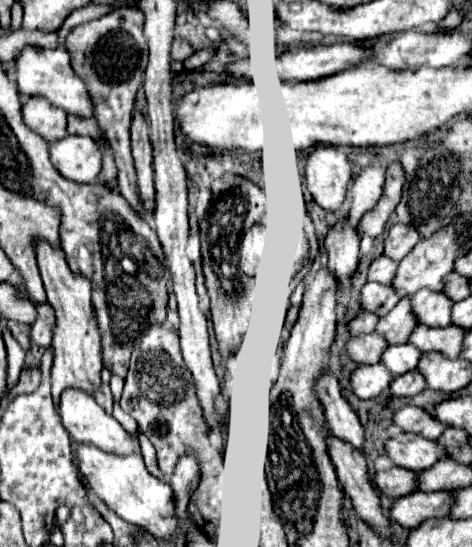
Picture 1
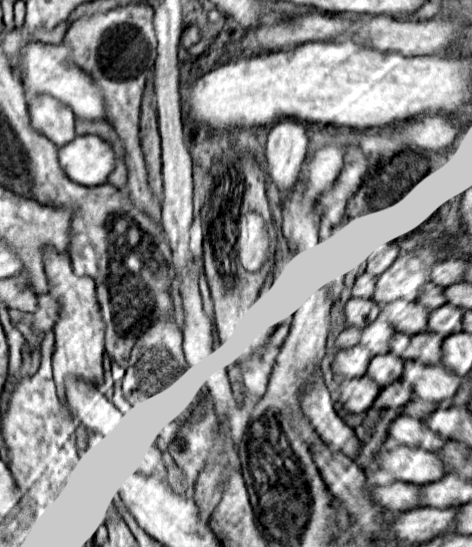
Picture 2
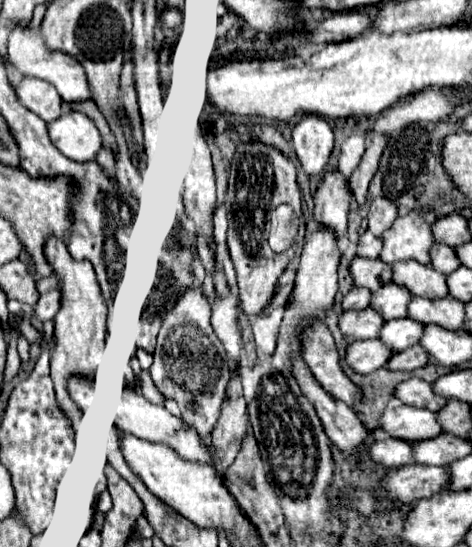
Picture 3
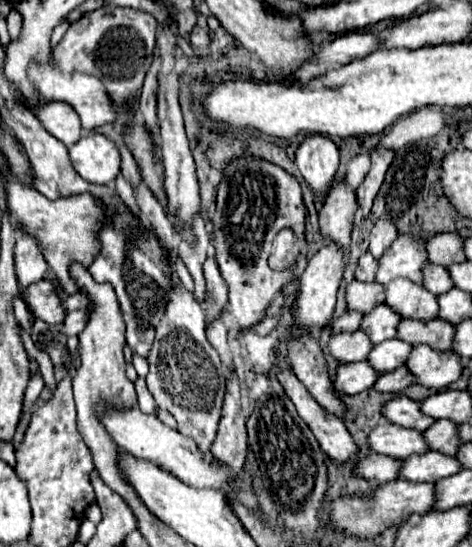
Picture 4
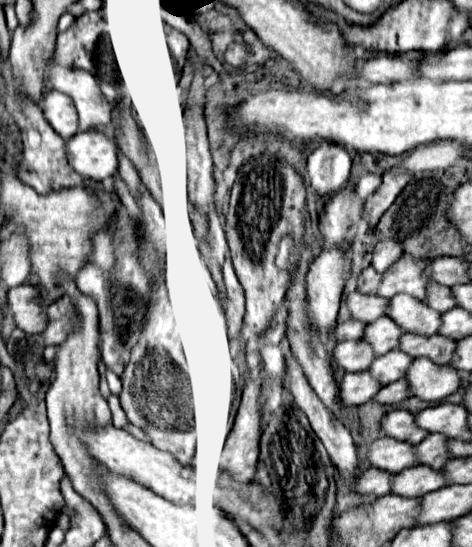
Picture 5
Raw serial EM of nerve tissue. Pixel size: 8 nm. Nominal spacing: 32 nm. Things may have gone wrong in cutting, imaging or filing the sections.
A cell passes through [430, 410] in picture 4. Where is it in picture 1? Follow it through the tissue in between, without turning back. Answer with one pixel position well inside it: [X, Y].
[465, 413]

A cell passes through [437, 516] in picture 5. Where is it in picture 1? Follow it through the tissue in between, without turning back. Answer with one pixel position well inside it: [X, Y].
[471, 502]

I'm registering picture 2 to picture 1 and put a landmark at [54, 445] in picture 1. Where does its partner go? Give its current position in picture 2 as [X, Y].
[61, 428]

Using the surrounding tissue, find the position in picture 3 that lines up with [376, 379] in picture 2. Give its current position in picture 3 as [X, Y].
[393, 341]

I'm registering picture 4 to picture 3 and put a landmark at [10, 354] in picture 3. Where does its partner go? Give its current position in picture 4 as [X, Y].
[34, 373]

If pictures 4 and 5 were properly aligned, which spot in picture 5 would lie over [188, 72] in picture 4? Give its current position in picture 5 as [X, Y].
[218, 87]

